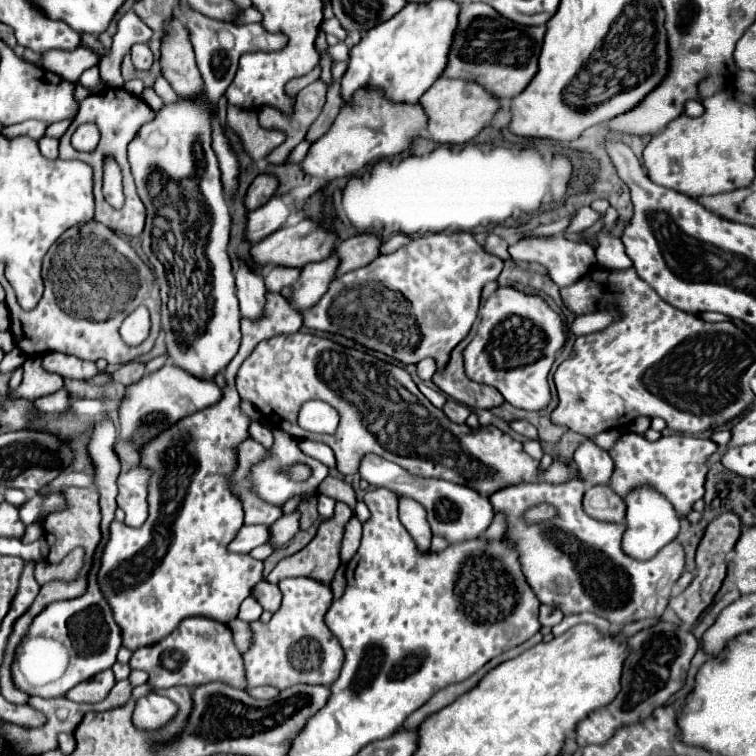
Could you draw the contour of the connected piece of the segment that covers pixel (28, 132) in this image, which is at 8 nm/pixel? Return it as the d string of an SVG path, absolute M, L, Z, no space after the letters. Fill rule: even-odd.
M25 120L25 122L21 122L21 124L13 124L13 126L5 126L5 130L3 130L3 134L5 136L21 136L21 134L25 134L25 136L31 136L33 140L41 140L41 136L45 134L45 128L47 128L47 124L45 122L37 122L37 120Z

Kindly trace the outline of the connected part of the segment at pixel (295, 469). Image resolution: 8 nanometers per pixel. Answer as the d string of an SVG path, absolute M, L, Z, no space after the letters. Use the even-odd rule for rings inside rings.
M303 463L290 466L284 472L295 481L304 481L311 475L311 469Z

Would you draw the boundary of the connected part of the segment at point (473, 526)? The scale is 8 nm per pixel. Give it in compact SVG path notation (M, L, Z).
M365 454L359 466L359 474L363 480L367 480L371 486L383 486L393 492L399 492L401 496L409 496L425 506L427 510L427 522L431 526L431 532L435 536L441 536L447 540L447 544L459 544L473 538L479 538L487 526L493 520L493 510L487 498L481 498L475 490L469 490L467 486L459 486L447 480L435 480L435 478L419 478L403 470L401 466L377 456L377 454Z

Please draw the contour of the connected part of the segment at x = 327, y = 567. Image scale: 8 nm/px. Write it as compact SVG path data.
M337 502L337 504L335 504L335 514L333 514L333 518L321 522L317 536L315 536L303 550L299 550L297 554L293 554L293 556L289 556L289 558L283 558L283 560L273 568L273 572L267 576L267 580L273 582L273 584L277 584L279 580L289 578L289 576L307 576L307 578L313 578L313 580L317 580L317 582L331 584L331 580L335 578L335 572L337 572L339 566L341 566L339 548L341 548L341 540L343 540L343 528L345 528L345 524L349 522L351 516L353 516L353 510L351 510L345 502Z

